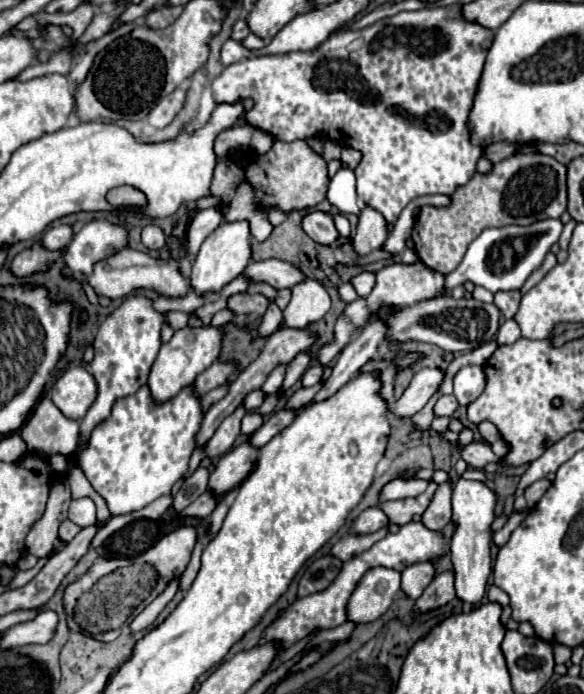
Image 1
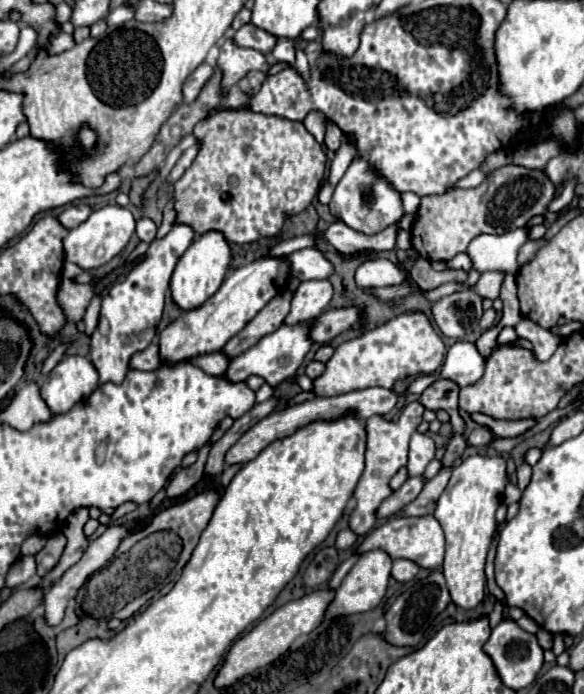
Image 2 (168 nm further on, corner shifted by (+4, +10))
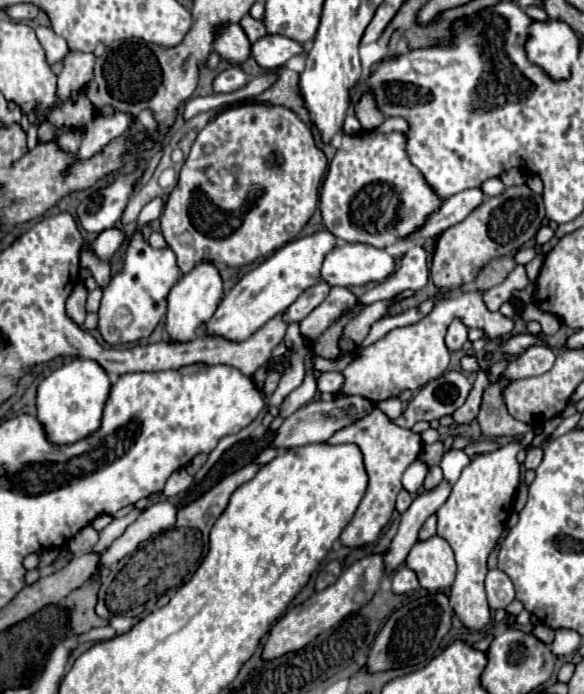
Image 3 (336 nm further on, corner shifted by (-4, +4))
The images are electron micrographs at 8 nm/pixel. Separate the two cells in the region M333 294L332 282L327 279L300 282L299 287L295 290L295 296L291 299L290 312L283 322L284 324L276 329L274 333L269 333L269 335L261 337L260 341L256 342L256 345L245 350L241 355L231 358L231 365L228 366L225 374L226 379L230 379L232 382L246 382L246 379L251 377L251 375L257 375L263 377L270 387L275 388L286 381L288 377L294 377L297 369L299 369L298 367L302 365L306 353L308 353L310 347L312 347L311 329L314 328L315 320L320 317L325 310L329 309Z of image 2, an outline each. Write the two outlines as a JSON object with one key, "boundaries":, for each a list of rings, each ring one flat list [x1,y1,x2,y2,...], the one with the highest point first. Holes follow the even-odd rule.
{"boundaries":[[[327,279,302,281,295,290,290,312,283,322,285,325,298,325,320,317,329,309,334,294,332,282]],[[315,319,302,321,298,325,281,325,274,333,261,337,256,345,245,350,241,355,231,358,231,365,226,370,226,379,232,382,245,381,251,375,263,377,270,387,278,387,288,377,294,377,298,367,302,365,306,353,312,347,311,329]]]}

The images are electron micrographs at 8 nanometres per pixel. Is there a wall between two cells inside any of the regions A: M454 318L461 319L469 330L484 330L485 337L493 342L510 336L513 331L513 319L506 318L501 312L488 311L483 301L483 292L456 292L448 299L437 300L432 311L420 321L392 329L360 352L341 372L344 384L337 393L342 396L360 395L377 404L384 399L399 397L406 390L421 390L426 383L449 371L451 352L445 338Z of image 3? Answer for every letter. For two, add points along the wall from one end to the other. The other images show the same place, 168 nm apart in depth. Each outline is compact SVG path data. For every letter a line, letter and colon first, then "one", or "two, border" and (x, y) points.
A: one

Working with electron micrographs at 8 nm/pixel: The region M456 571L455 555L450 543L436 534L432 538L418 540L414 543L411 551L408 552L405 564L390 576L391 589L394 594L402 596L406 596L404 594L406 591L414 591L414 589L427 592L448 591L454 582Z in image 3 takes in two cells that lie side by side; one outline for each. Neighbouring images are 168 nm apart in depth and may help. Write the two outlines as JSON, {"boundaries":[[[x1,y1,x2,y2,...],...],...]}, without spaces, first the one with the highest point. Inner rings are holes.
{"boundaries":[[[438,534,418,540,408,552,406,566,416,572,422,591,448,591,454,582,457,565,454,551]],[[406,564,400,566,390,578,391,589,394,594,406,596,404,594,406,591,414,591,414,589,420,591,421,589,418,575,412,569,408,568]]]}

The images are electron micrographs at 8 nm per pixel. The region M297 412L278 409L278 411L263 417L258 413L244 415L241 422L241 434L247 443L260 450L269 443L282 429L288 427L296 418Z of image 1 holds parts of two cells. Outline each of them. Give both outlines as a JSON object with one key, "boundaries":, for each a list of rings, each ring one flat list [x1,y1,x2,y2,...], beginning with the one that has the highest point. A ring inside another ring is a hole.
{"boundaries":[[[278,409,278,411,269,414,266,417,265,423,260,429,257,429,252,435,245,437,245,441,250,443,252,447,260,450,266,443,269,443,275,435,278,435,282,429,288,427,296,418,297,412]],[[246,412,246,415,244,415,244,418,242,418,241,422,241,434,242,437,247,437,252,435,257,429,260,429,262,427,262,424,265,423,266,417,263,417,262,415,258,413,251,413,248,414]]]}

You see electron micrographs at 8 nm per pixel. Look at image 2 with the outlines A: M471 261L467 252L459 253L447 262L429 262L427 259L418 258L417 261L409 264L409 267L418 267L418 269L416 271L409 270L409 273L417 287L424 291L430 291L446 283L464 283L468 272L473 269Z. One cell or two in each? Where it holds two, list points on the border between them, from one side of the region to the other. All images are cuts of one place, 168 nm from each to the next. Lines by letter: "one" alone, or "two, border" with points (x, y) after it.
A: two, border (430, 262), (431, 266), (436, 270), (454, 268), (467, 272)

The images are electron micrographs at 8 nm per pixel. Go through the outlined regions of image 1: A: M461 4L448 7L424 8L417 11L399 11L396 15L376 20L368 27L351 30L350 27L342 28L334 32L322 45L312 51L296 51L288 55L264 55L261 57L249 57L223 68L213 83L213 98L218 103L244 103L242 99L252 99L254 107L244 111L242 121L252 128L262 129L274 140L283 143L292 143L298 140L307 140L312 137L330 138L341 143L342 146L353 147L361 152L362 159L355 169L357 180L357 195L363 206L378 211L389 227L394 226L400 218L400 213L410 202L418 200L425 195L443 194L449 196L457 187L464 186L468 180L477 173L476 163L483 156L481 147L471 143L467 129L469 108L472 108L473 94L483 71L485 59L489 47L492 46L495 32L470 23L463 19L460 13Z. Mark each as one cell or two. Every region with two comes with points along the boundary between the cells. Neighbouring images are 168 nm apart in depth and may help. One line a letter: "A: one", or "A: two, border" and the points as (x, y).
A: one

